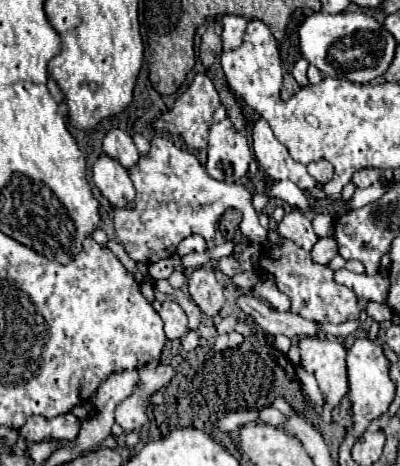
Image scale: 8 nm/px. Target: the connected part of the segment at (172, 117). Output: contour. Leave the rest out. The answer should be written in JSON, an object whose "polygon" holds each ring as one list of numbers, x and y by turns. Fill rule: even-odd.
{"polygon":[[196,73,190,87,182,95,176,97,170,111,162,113,158,119,152,121,152,127,158,133,170,133,170,135,184,137,184,143,188,145,188,149,204,149,208,145,208,131,212,127,212,115,218,107,220,107,220,99,218,99,218,93,212,81,204,73]]}

